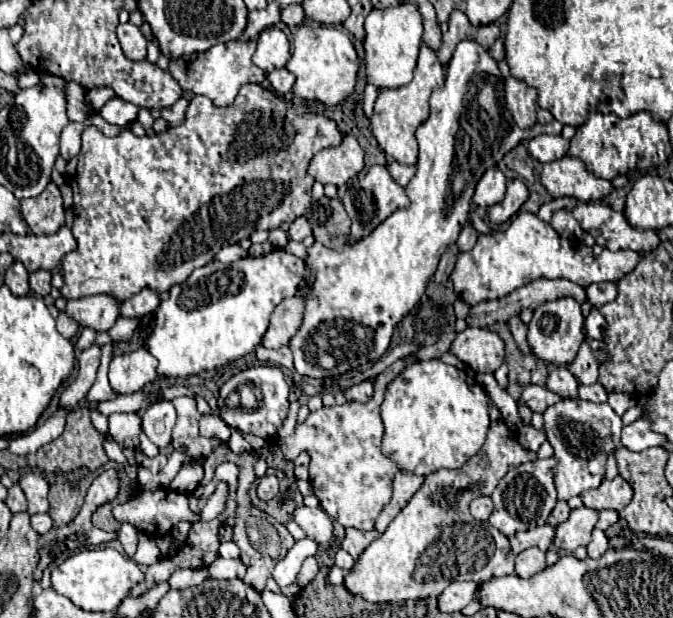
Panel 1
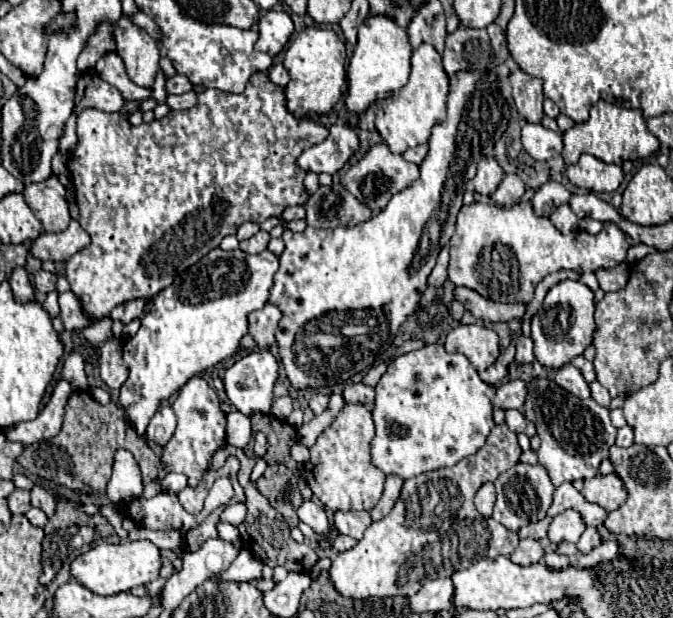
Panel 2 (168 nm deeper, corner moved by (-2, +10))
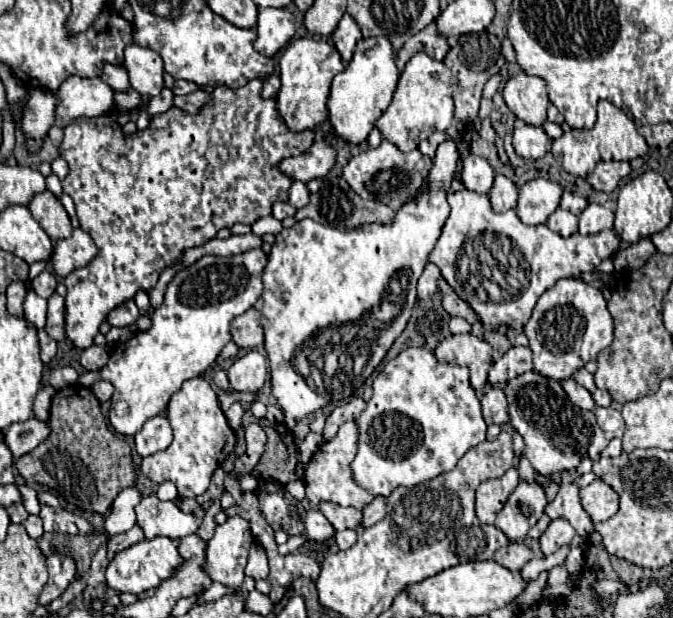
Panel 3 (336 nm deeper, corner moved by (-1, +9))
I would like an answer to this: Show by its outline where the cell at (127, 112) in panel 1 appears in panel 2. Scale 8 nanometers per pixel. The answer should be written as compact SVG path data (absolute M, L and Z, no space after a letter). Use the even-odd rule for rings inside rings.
M80 74L76 84L76 114L80 114L84 108L118 112L122 106L124 98L114 86L106 84L98 74Z

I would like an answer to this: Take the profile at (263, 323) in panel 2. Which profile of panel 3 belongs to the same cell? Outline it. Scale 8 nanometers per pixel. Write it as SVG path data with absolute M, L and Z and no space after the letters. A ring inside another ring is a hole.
M249 309L243 315L235 317L231 323L231 337L239 349L251 351L263 345L263 331L261 331L261 313L257 309Z

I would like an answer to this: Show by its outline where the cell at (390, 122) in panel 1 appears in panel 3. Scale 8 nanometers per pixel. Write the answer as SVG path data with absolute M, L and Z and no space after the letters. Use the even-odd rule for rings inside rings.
M417 53L405 65L393 101L389 109L379 117L377 129L387 141L395 143L403 153L417 149L419 143L425 141L433 131L447 131L453 125L455 107L451 91L451 71L441 61L435 61L425 53Z

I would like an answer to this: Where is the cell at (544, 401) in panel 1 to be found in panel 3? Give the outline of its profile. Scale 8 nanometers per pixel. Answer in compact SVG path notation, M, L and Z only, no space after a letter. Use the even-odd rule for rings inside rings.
M489 389L481 399L483 419L487 425L505 425L509 421L509 413L505 407L505 395L501 389Z

